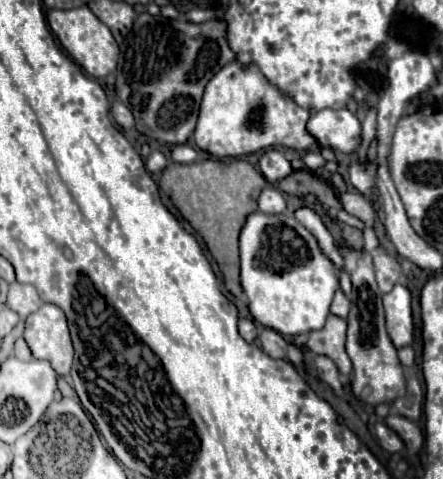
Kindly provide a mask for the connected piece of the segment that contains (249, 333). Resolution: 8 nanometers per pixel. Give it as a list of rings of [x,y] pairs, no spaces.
[[[239,319],[239,333],[247,343],[253,343],[253,339],[257,337],[255,323],[251,319]]]

